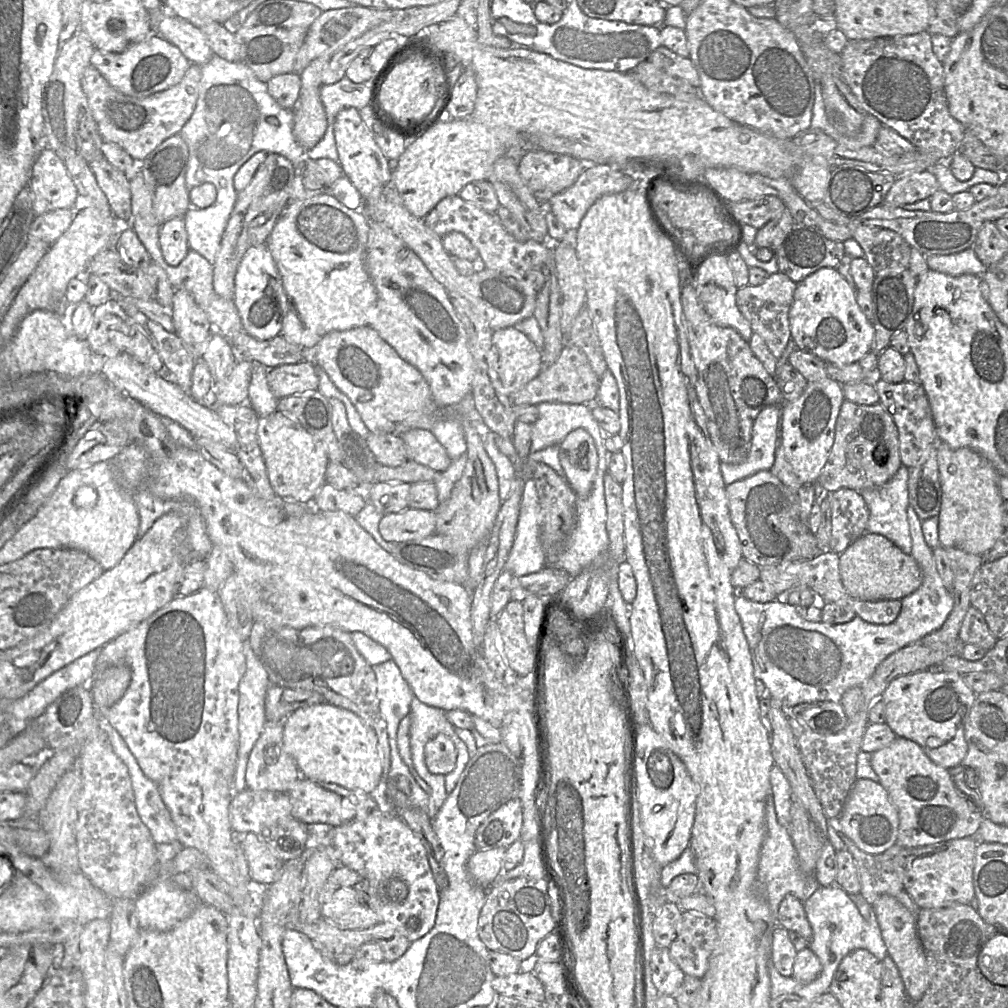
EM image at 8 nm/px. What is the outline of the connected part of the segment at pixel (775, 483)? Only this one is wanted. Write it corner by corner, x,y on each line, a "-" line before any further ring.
770,470
759,471
745,479
726,485
731,521
737,531
743,558
758,567
807,561
823,549
818,545
808,522
799,517
799,503
793,491

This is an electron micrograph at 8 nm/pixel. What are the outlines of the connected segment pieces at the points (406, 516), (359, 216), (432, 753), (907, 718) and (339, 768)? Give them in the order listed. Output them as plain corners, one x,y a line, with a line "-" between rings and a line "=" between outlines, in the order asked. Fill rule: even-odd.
408,507
399,513
383,515
378,528
389,542
423,539
436,533
436,513
=
324,193
289,203
267,238
266,244
279,271
287,299
280,334
307,353
332,331
346,331
370,324
371,308
376,304
377,292
364,264
369,222
363,211
348,209
331,193
=
437,734
426,743
424,756
431,773
447,775
455,768
457,749
448,736
=
926,669
896,677
879,698
885,707
885,723
896,737
916,742
933,763
951,770
967,753
964,726
975,697
963,675
=
327,702
298,708
283,720
283,743
302,776
374,793
382,763
375,733
354,712

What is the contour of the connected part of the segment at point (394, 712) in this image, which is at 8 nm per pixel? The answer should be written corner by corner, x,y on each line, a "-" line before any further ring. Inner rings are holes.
392,659
372,668
377,682
379,710
386,722
389,746
395,746
399,723
409,714
413,694

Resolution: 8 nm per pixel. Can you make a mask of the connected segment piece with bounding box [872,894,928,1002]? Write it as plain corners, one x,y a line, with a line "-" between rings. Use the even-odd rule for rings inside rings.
888,894
880,895
872,904
872,908
876,915
888,956
892,958
900,973
907,997
913,1002
917,1002
922,998
928,987
926,957
918,935
917,916
896,898

